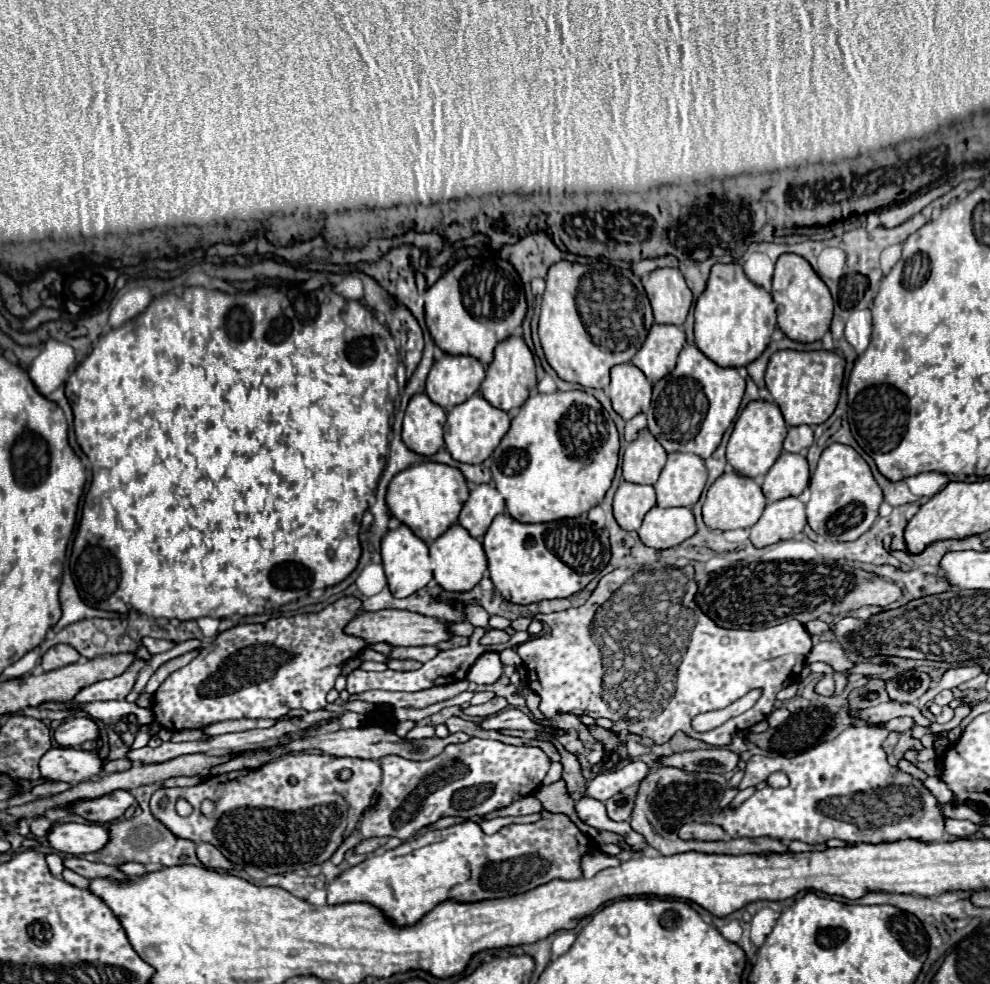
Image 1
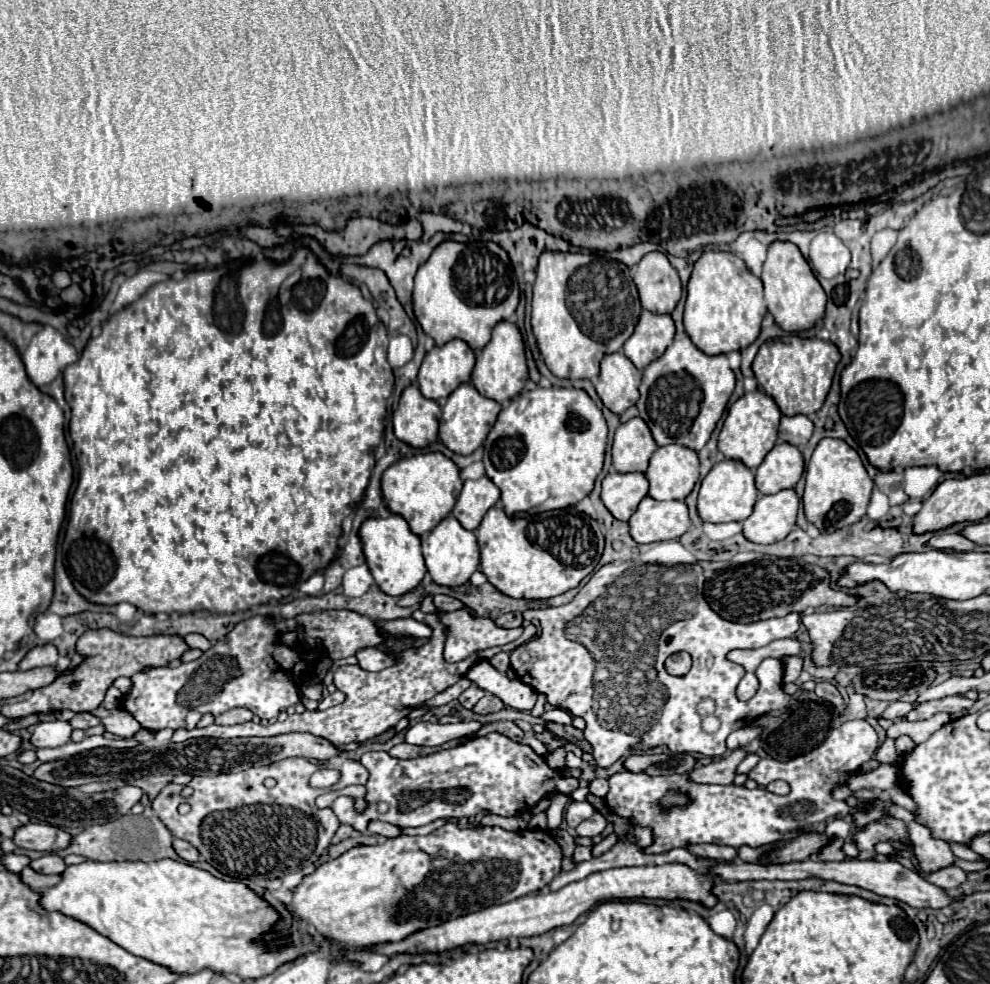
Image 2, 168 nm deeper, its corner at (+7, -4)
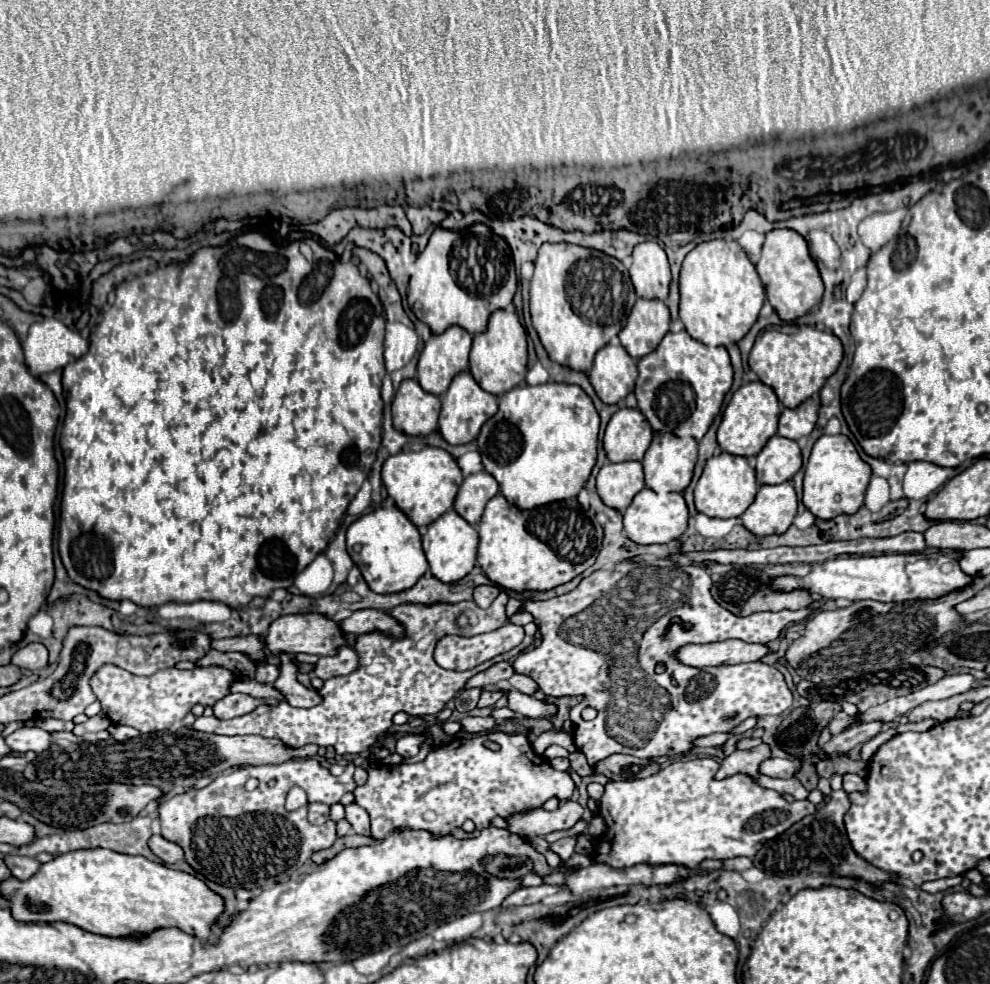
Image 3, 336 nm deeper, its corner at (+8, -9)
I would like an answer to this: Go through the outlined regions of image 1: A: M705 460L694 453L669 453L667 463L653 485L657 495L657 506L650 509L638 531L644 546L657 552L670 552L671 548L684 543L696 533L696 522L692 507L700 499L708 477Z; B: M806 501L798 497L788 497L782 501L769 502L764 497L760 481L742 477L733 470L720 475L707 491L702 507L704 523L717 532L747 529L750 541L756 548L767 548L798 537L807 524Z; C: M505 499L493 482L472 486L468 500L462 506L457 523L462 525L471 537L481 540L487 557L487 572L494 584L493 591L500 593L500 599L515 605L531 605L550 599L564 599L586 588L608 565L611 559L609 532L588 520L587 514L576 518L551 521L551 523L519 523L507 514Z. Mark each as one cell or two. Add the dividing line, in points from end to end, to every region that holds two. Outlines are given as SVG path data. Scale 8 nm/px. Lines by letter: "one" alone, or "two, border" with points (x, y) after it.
A: two, border (656, 506), (662, 508), (688, 506), (690, 508)
B: two, border (769, 502), (760, 516), (749, 529)
C: two, border (505, 513), (498, 514), (491, 521), (481, 539)

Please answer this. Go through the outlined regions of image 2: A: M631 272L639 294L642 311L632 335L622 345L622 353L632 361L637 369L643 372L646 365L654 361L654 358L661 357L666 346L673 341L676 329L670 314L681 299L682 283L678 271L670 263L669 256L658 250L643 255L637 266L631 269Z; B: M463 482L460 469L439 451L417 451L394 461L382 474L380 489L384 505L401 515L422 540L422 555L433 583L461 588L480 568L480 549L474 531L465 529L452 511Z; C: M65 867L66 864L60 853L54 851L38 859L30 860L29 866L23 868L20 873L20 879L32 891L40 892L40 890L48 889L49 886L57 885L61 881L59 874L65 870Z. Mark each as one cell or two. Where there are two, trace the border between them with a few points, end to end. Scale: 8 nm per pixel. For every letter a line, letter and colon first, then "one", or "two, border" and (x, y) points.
A: two, border (642, 308), (647, 308), (653, 312), (666, 312), (669, 314)
B: two, border (451, 514), (447, 514), (421, 537)
C: two, border (28, 867), (37, 872), (46, 874), (56, 873), (58, 875)

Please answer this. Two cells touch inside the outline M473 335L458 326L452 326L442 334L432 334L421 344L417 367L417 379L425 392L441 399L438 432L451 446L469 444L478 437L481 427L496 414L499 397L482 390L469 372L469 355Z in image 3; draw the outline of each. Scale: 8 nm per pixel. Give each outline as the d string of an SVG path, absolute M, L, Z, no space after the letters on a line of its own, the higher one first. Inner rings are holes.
M452 326L442 334L432 334L430 339L421 344L417 367L417 379L425 392L441 397L448 390L449 383L460 371L469 369L469 355L473 335L458 326Z
M469 369L460 371L460 374L453 378L448 390L441 395L440 399L441 412L437 431L451 446L460 446L475 441L481 427L498 410L499 397L482 390Z

